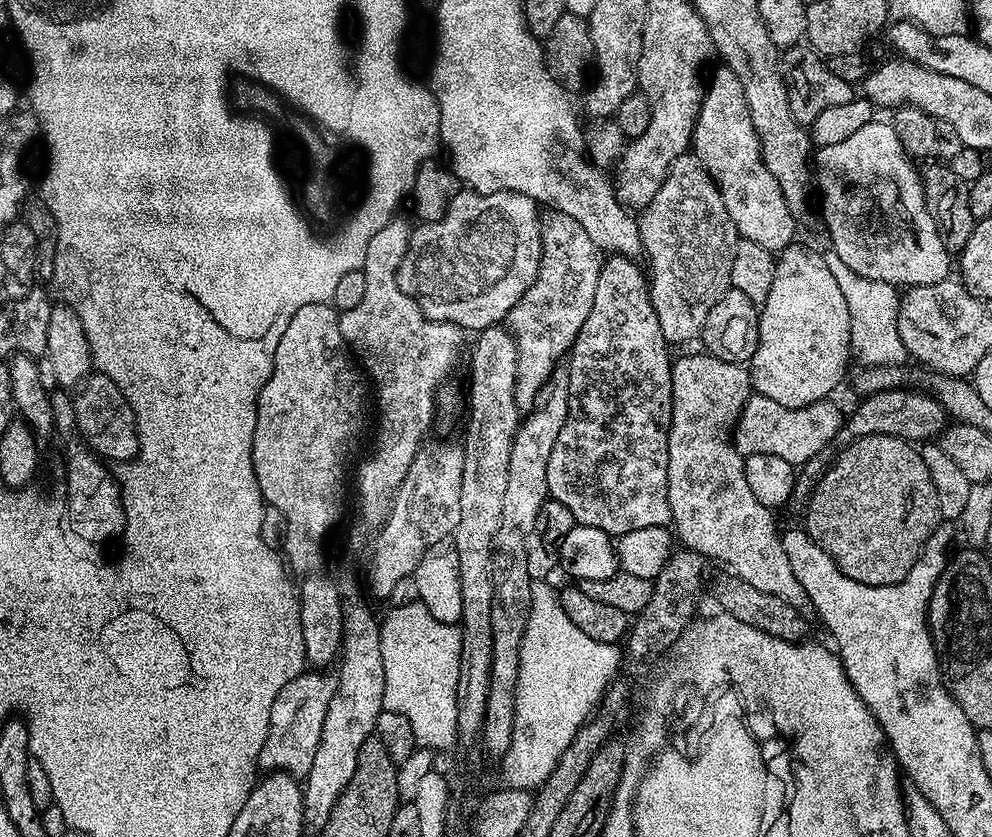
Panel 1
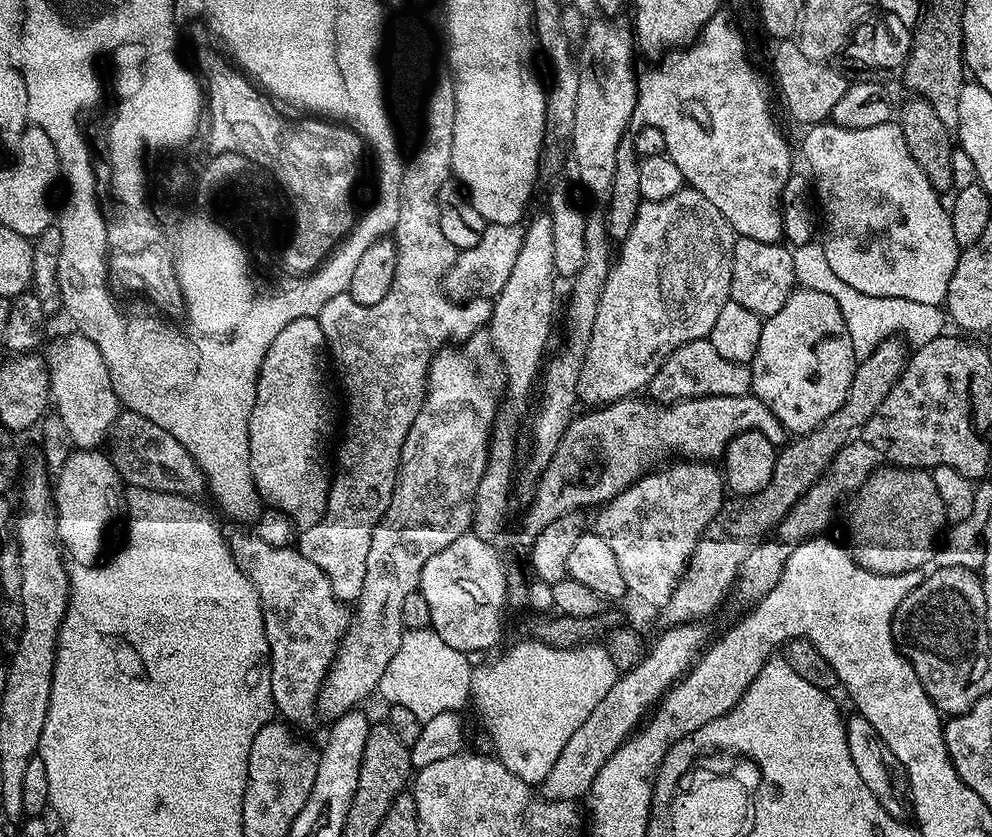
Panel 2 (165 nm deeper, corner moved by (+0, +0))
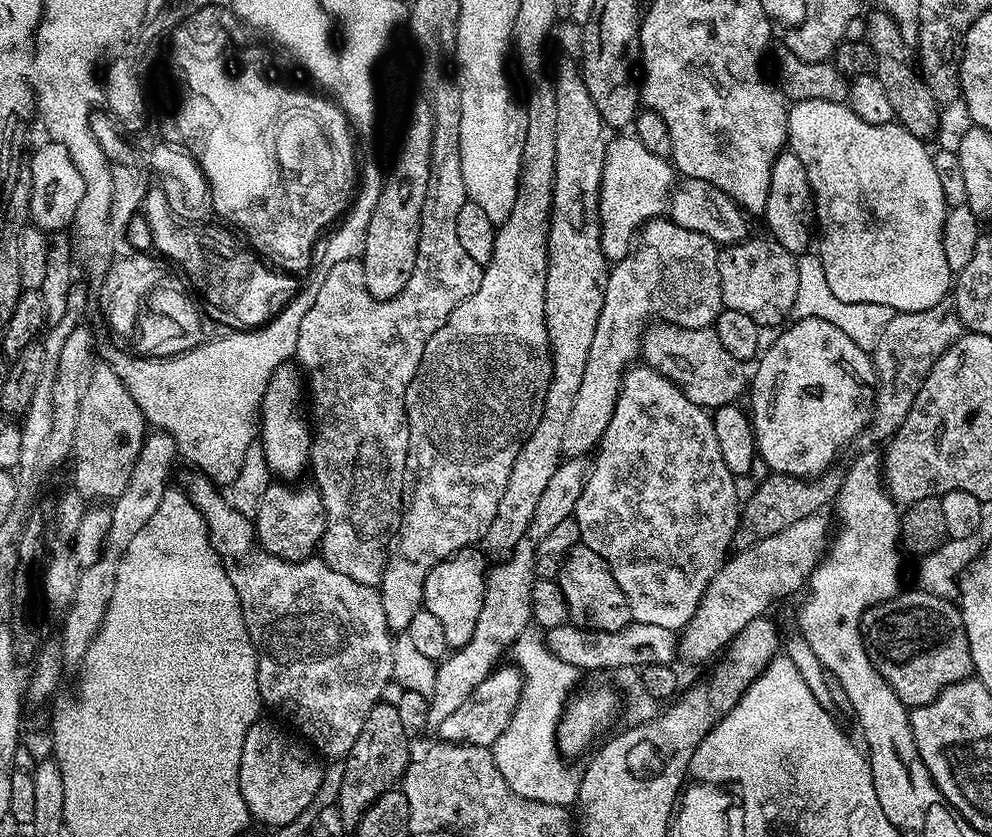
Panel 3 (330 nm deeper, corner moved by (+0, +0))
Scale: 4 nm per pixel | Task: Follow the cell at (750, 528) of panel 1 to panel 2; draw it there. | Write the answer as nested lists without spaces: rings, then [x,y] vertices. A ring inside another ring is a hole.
[[[706,338],[675,348],[664,359],[664,365],[658,370],[658,374],[654,374],[650,385],[651,399],[661,404],[671,404],[678,400],[693,400],[699,396],[747,396],[751,391],[751,367],[746,364],[735,364],[726,358],[722,358],[722,354],[718,354],[718,350],[714,350],[714,346]]]

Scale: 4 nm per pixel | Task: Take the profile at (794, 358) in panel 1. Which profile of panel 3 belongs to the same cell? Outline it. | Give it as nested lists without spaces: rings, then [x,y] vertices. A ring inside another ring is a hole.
[[[811,316],[801,320],[793,319],[784,330],[769,348],[767,345],[763,349],[755,365],[756,373],[751,373],[750,376],[750,415],[756,435],[756,451],[762,464],[764,460],[765,466],[772,468],[768,470],[773,473],[815,478],[833,467],[837,463],[836,455],[847,444],[851,445],[868,427],[872,418],[876,371],[871,355],[850,342],[850,338],[846,338],[846,334],[842,334],[842,330],[834,326],[834,322]]]

